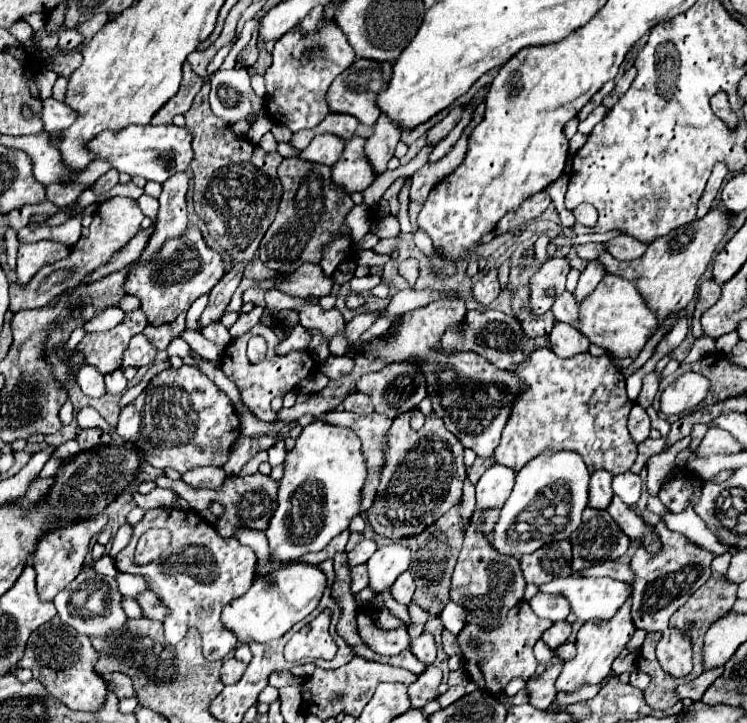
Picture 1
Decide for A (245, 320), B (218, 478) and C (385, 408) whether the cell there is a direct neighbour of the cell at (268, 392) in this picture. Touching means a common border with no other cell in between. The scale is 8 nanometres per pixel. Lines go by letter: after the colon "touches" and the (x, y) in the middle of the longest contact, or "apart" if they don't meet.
A: touches (246, 331)
B: apart
C: apart

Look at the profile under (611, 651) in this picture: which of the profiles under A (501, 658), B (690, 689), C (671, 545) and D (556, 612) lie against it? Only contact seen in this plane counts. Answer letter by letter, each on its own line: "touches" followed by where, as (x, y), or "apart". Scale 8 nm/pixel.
A: apart
B: apart
C: touches (631, 610)
D: apart

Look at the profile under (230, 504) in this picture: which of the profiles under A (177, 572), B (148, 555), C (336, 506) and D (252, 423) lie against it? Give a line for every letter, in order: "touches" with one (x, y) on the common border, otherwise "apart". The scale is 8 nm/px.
A: touches (221, 534)
B: apart
C: touches (276, 507)
D: apart

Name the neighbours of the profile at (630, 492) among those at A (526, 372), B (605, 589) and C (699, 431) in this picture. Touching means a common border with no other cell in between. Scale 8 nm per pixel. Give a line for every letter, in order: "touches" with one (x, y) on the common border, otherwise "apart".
A: touches (622, 472)
B: apart
C: apart

